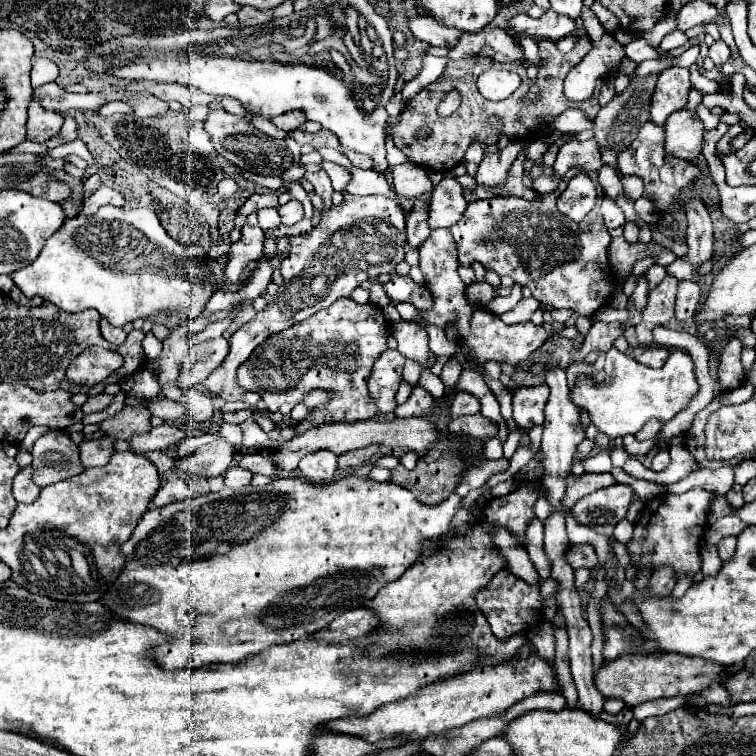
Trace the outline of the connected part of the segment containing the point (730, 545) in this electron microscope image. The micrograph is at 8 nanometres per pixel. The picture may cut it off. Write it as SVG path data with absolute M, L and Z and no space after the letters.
M725 537L719 545L717 545L717 549L719 549L719 559L725 563L727 559L731 559L731 555L735 555L735 543L737 543L737 539L735 537Z

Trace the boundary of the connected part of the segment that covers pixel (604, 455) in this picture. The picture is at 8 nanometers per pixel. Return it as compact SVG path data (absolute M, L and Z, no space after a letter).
M601 451L593 457L586 458L582 461L585 472L588 473L605 473L612 469L611 459L608 452Z

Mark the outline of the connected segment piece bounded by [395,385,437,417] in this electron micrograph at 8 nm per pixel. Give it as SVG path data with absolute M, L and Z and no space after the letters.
M415 385L409 401L399 405L395 409L395 415L397 417L423 417L423 415L431 415L435 407L437 407L437 401L419 385Z

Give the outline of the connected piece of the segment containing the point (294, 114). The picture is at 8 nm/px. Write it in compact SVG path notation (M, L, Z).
M289 111L289 113L283 113L283 115L279 115L279 117L273 119L273 123L275 123L279 129L285 129L285 131L299 129L305 121L307 121L307 117L303 115L303 111Z

